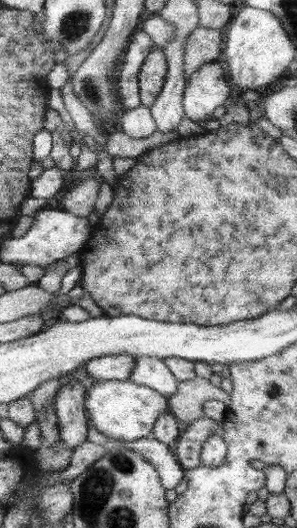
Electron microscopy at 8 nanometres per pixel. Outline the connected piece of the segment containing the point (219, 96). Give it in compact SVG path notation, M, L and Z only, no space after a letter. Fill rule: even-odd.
M218 62L204 64L185 84L183 112L192 122L213 118L214 111L225 106L230 96L229 78L224 65Z

